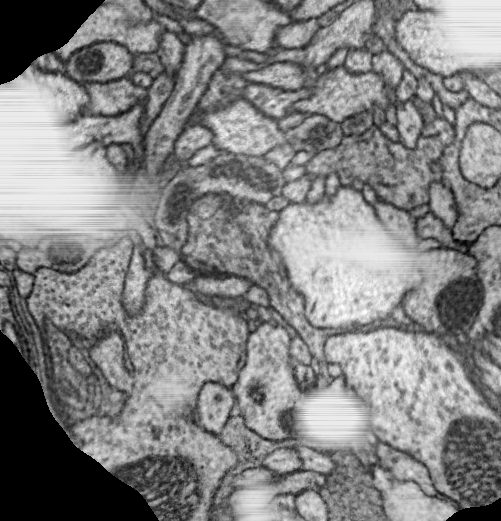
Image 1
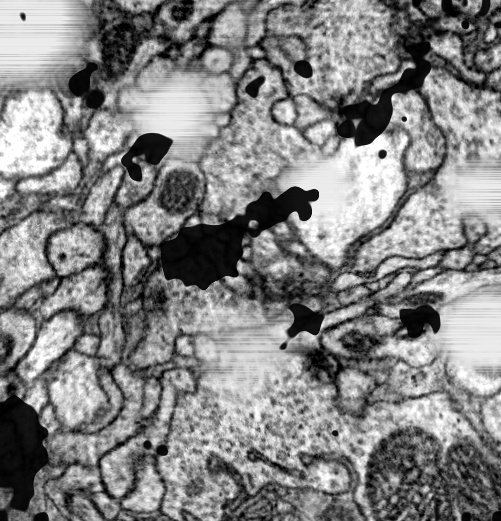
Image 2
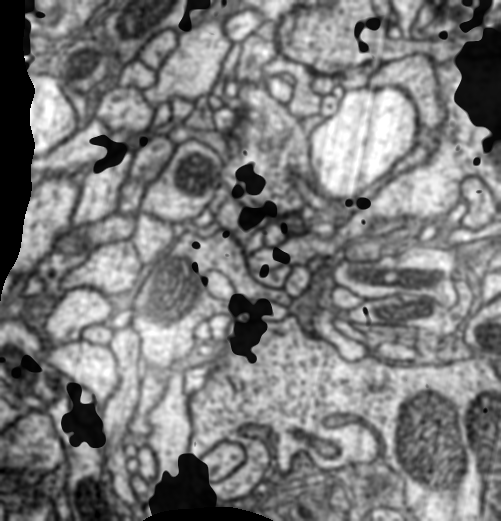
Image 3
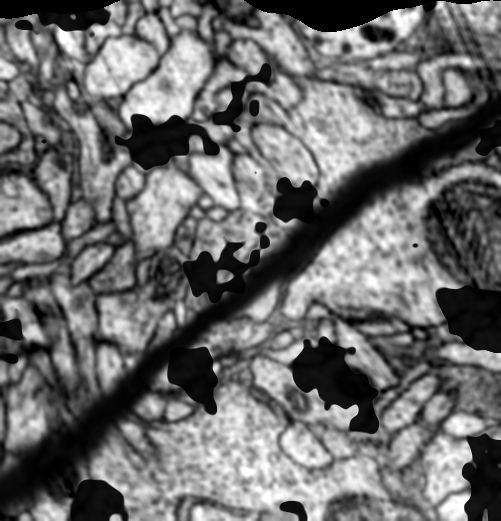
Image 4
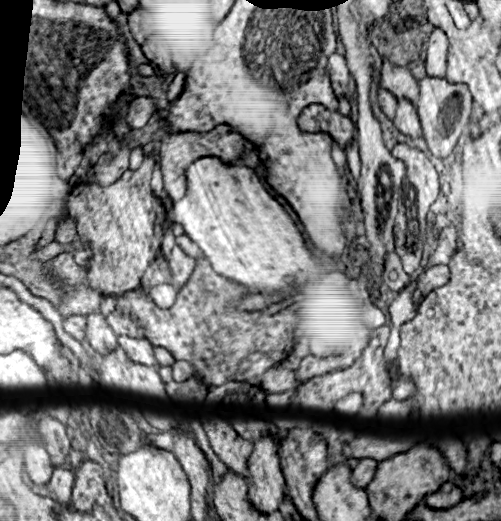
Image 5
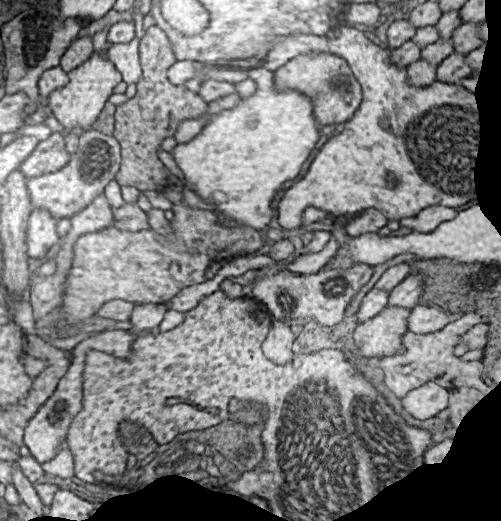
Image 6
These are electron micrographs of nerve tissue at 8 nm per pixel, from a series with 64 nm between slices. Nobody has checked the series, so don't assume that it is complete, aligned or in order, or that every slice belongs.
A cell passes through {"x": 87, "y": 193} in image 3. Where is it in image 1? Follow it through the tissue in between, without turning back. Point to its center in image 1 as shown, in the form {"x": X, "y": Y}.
{"x": 285, "y": 77}

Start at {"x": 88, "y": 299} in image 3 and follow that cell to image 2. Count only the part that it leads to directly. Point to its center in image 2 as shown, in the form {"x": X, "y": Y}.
{"x": 57, "y": 335}

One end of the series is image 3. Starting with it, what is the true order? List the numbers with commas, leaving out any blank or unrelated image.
3, 5, 2, 6, 4, 1

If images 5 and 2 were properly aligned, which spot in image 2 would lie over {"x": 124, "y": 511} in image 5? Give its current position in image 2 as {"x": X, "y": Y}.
{"x": 5, "y": 96}

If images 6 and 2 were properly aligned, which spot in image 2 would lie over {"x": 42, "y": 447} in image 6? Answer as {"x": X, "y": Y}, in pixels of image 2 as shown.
{"x": 124, "y": 482}

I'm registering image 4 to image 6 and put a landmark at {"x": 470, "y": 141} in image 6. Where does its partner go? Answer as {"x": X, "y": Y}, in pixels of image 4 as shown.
{"x": 492, "y": 224}

